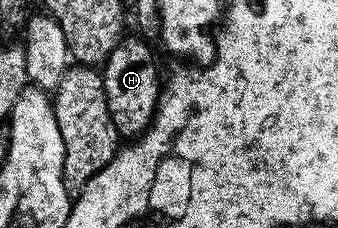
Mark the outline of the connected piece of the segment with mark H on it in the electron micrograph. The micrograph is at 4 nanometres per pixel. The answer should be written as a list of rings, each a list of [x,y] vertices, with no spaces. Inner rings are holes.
[[[127,35],[112,50],[112,54],[101,65],[104,94],[108,102],[108,114],[116,126],[119,137],[137,138],[146,131],[154,112],[158,109],[160,95],[160,76],[154,52],[142,40]]]

